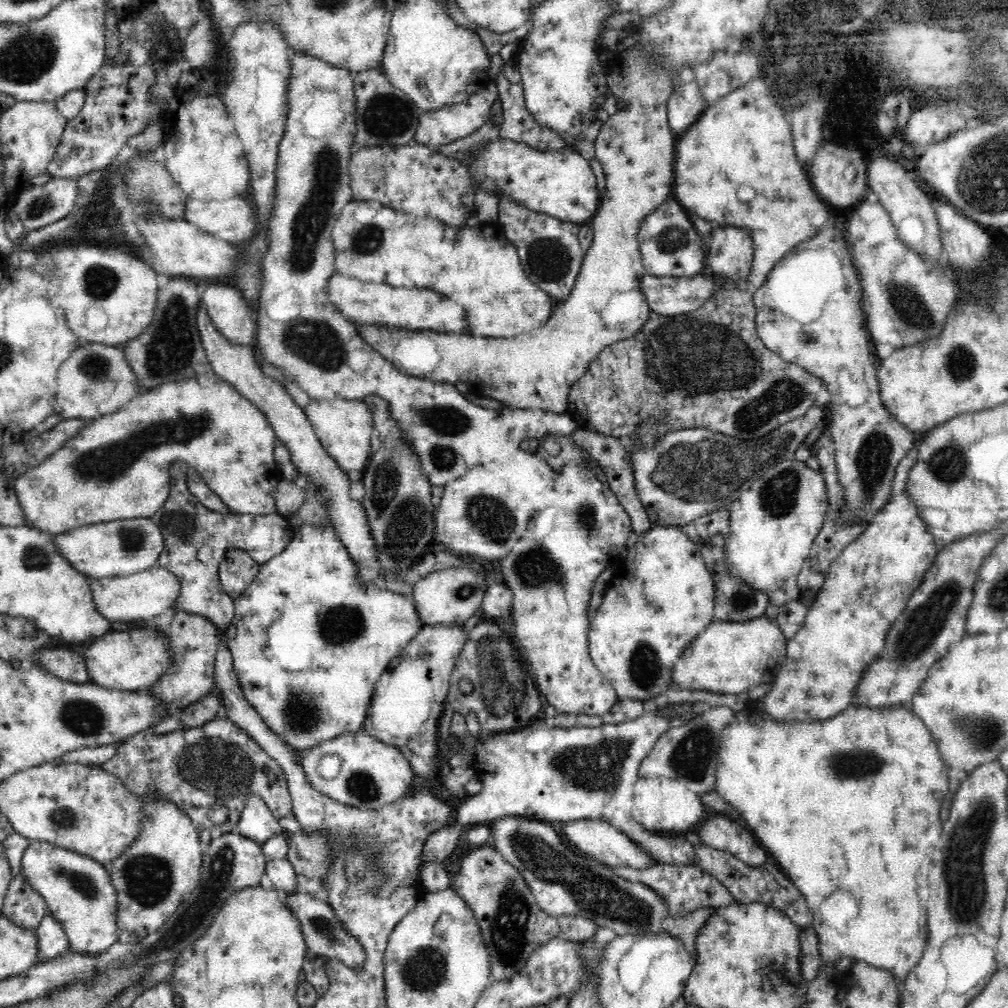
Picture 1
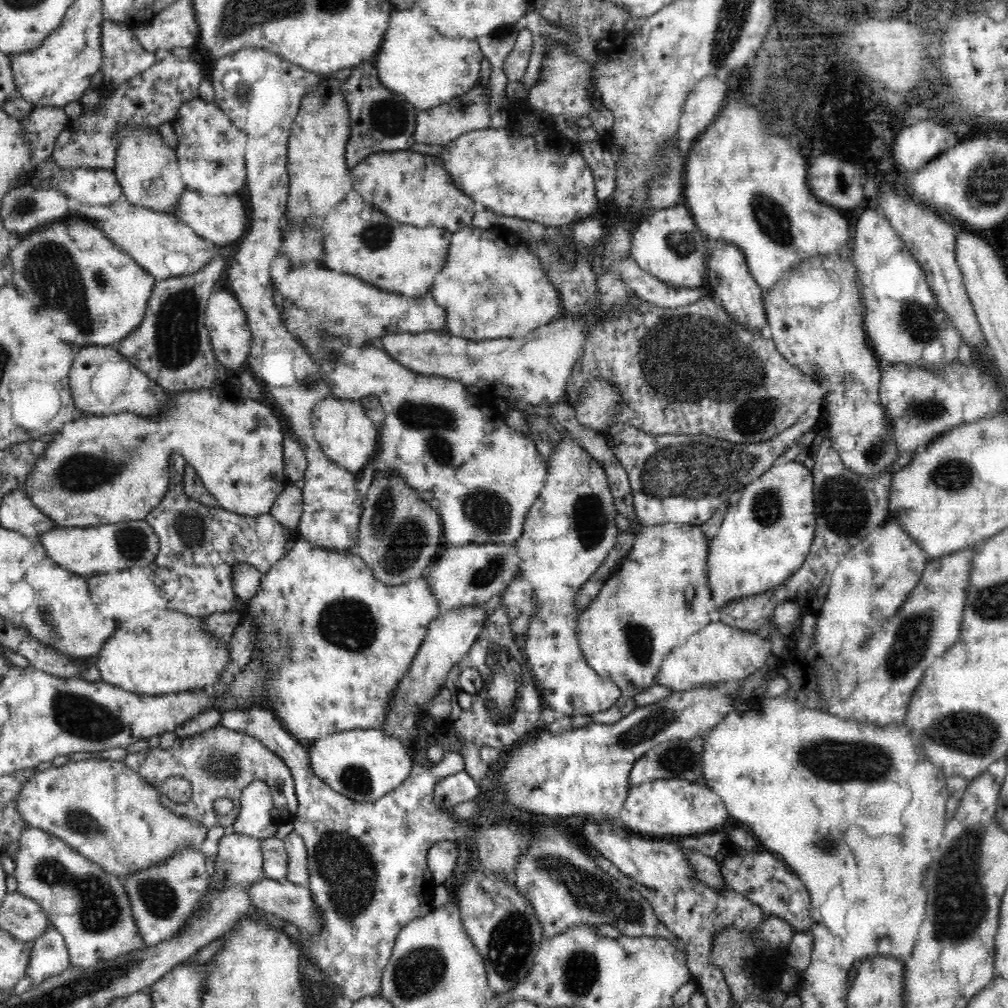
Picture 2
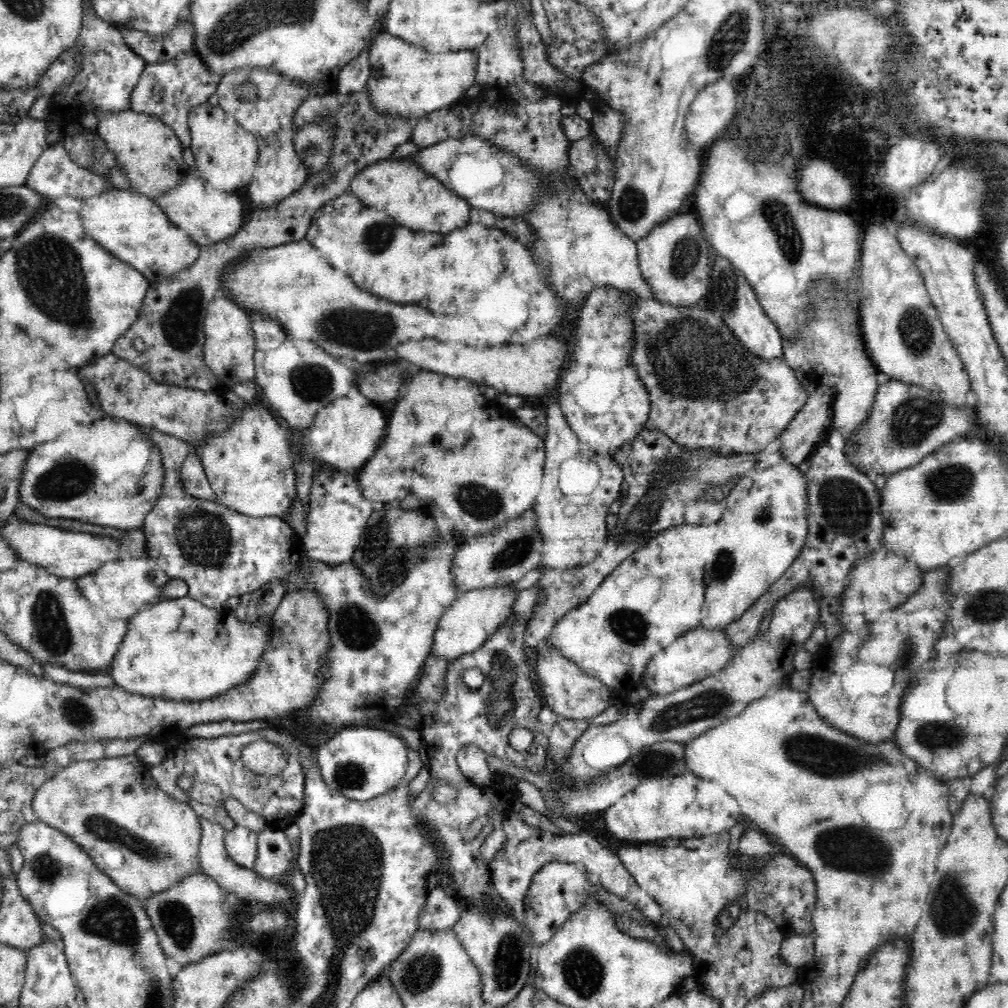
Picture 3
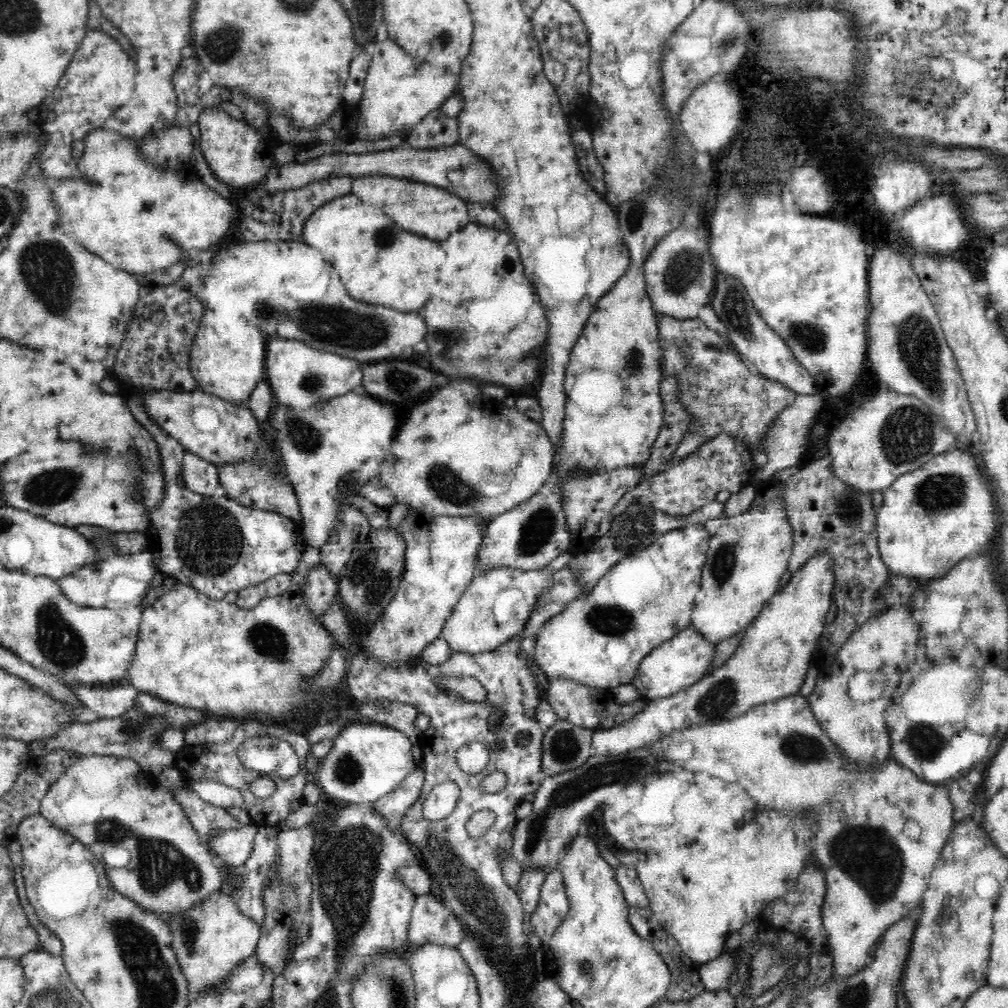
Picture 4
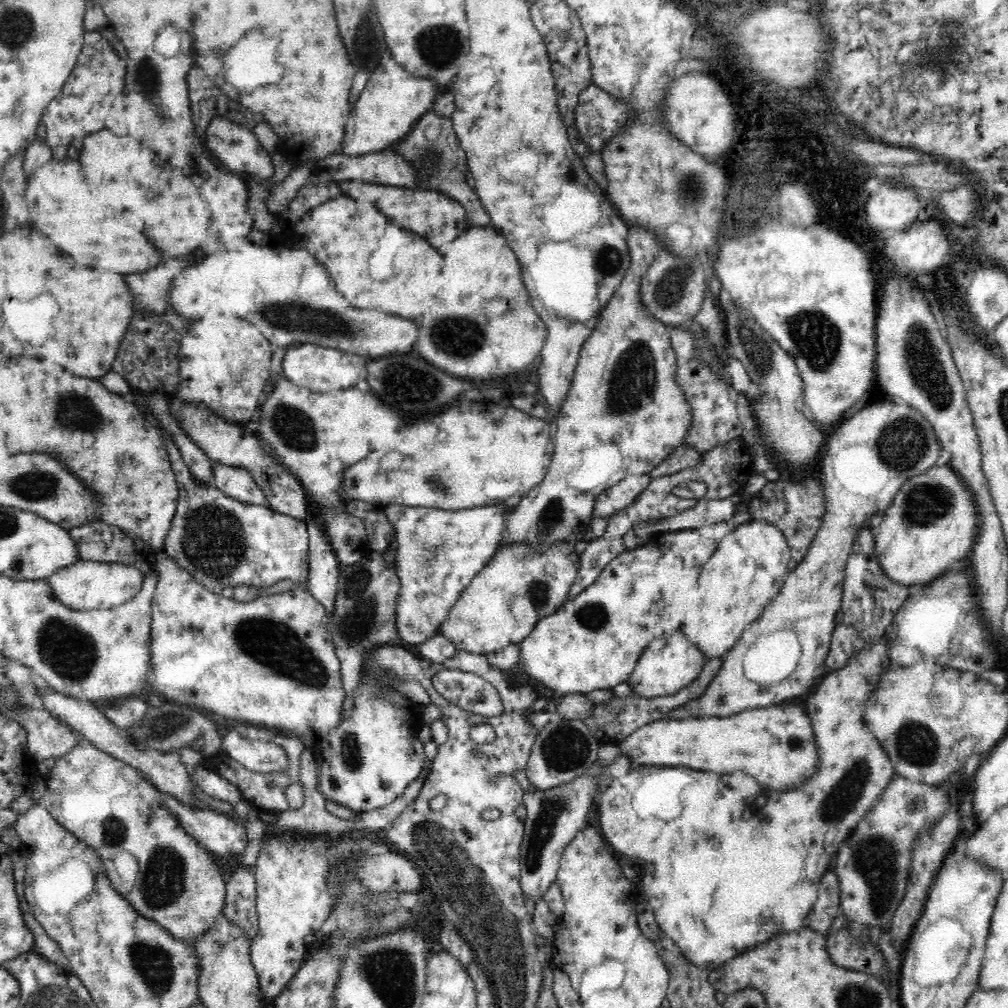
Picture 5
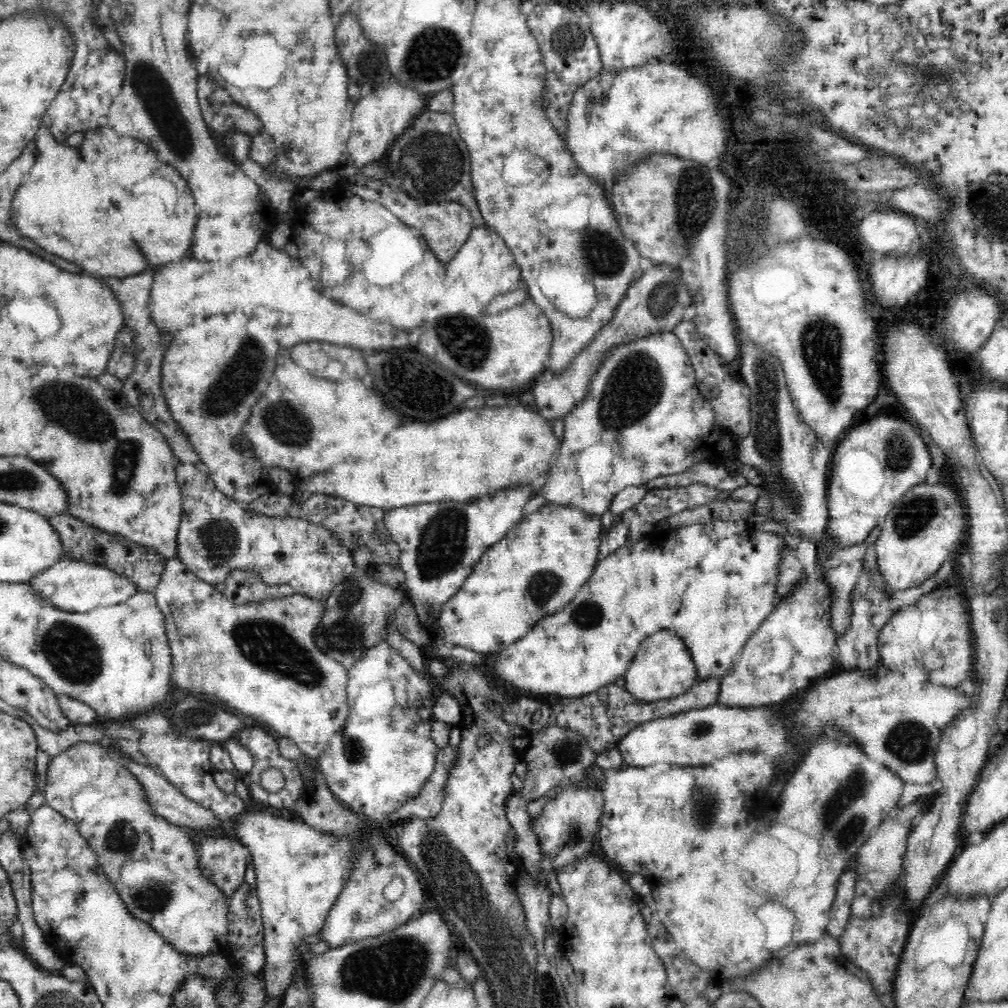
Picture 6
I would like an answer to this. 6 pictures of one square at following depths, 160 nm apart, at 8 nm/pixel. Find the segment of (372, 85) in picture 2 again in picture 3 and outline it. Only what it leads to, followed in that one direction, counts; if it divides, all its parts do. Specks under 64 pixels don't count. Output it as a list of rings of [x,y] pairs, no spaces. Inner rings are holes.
[[[367,87],[349,95],[332,90],[322,96],[310,96],[296,110],[296,114],[292,120],[294,126],[292,127],[298,131],[306,123],[321,121],[322,119],[324,121],[330,121],[332,127],[334,127],[332,156],[328,160],[326,170],[322,170],[320,174],[313,175],[312,178],[303,184],[300,190],[284,201],[279,202],[276,206],[267,210],[256,209],[252,216],[250,216],[250,220],[246,223],[244,222],[238,232],[233,234],[231,238],[202,247],[200,255],[190,268],[180,270],[180,272],[176,272],[176,274],[172,274],[172,276],[168,276],[168,278],[161,279],[158,282],[151,282],[150,288],[148,288],[146,296],[144,296],[144,302],[142,302],[143,310],[140,310],[138,319],[127,330],[126,334],[116,340],[111,350],[112,353],[146,371],[148,376],[160,384],[171,384],[192,390],[202,390],[204,392],[220,390],[216,375],[206,367],[203,350],[205,344],[204,321],[207,316],[208,305],[221,291],[220,284],[223,280],[222,270],[228,266],[228,262],[232,262],[236,257],[242,257],[243,254],[251,250],[257,248],[268,249],[303,240],[307,236],[307,230],[315,214],[328,204],[328,202],[349,193],[352,178],[356,177],[356,173],[359,170],[379,160],[391,158],[393,150],[396,150],[401,144],[411,140],[414,126],[414,122],[408,119],[390,117],[384,113],[380,113],[372,105],[372,99],[370,99],[370,93],[368,93]]]

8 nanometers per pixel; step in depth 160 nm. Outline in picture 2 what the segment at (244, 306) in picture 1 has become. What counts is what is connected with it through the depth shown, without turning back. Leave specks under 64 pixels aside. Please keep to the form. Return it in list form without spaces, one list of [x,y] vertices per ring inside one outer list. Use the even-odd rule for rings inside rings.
[[[218,291],[210,295],[205,312],[205,325],[211,338],[212,351],[227,371],[242,371],[251,351],[251,328],[239,300],[230,291]]]

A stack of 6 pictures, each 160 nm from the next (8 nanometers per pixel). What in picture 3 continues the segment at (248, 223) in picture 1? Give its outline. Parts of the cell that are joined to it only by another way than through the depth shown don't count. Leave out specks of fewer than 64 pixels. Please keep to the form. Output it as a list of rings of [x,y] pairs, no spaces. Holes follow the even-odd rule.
[[[189,172],[170,193],[155,201],[166,212],[170,221],[184,230],[200,248],[231,238],[244,223],[242,221],[242,214],[244,214],[242,202],[236,193],[212,190],[212,186],[193,177]]]

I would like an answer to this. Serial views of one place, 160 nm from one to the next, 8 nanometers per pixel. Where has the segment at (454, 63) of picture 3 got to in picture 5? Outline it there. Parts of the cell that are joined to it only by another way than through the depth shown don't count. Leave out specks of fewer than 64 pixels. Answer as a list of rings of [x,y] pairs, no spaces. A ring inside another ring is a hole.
[[[392,56],[386,64],[381,62],[376,69],[370,72],[370,77],[363,91],[359,95],[355,105],[351,108],[347,123],[345,124],[342,152],[355,157],[356,155],[378,152],[388,148],[394,140],[398,140],[398,138],[402,138],[402,136],[406,136],[406,134],[408,135],[418,123],[418,120],[420,120],[424,114],[432,111],[437,98],[436,96],[438,96],[438,90],[438,84],[434,83],[432,79],[428,77],[418,77],[406,72]]]

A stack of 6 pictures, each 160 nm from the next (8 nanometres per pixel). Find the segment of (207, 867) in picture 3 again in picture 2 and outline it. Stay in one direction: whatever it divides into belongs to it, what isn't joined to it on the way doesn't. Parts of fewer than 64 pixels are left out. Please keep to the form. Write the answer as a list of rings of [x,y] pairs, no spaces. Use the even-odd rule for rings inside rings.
[[[262,878],[258,882],[254,882],[248,890],[251,903],[254,907],[258,907],[261,912],[272,916],[273,918],[282,919],[296,926],[302,936],[312,937],[318,935],[324,928],[322,917],[318,913],[318,907],[312,899],[312,893],[308,885],[297,885],[292,882],[276,881],[270,878]]]

